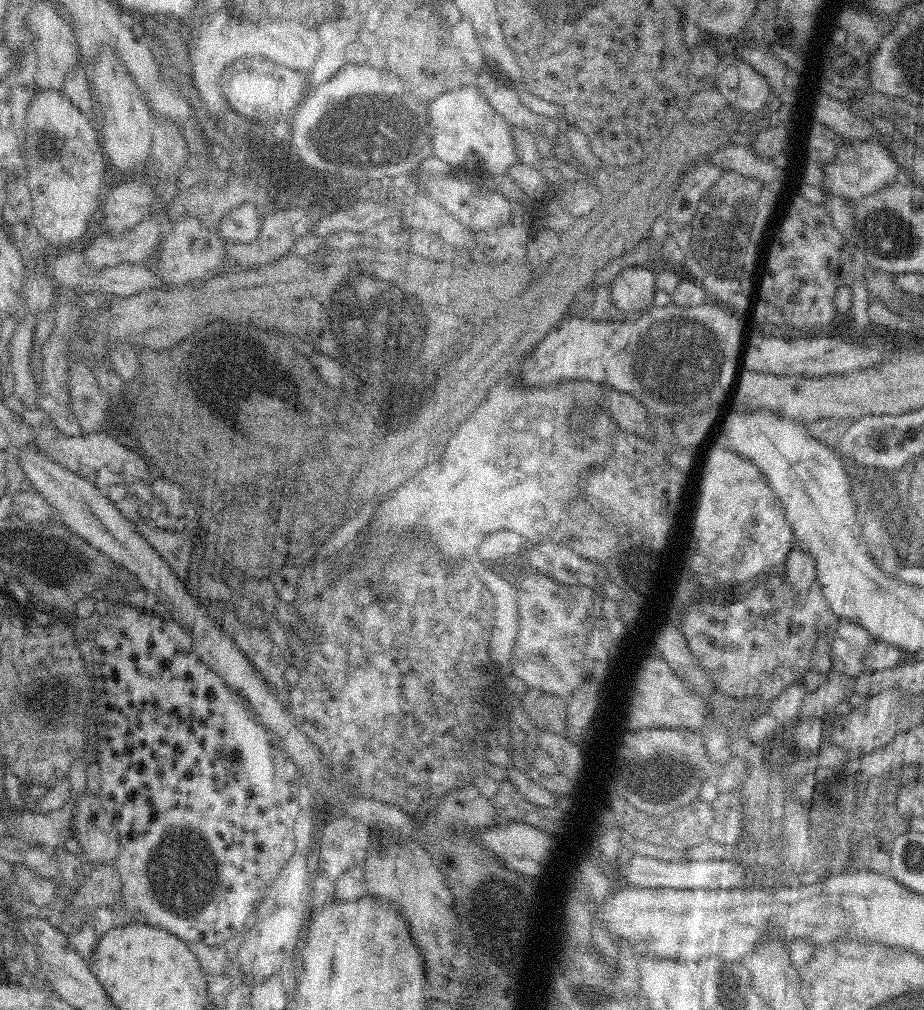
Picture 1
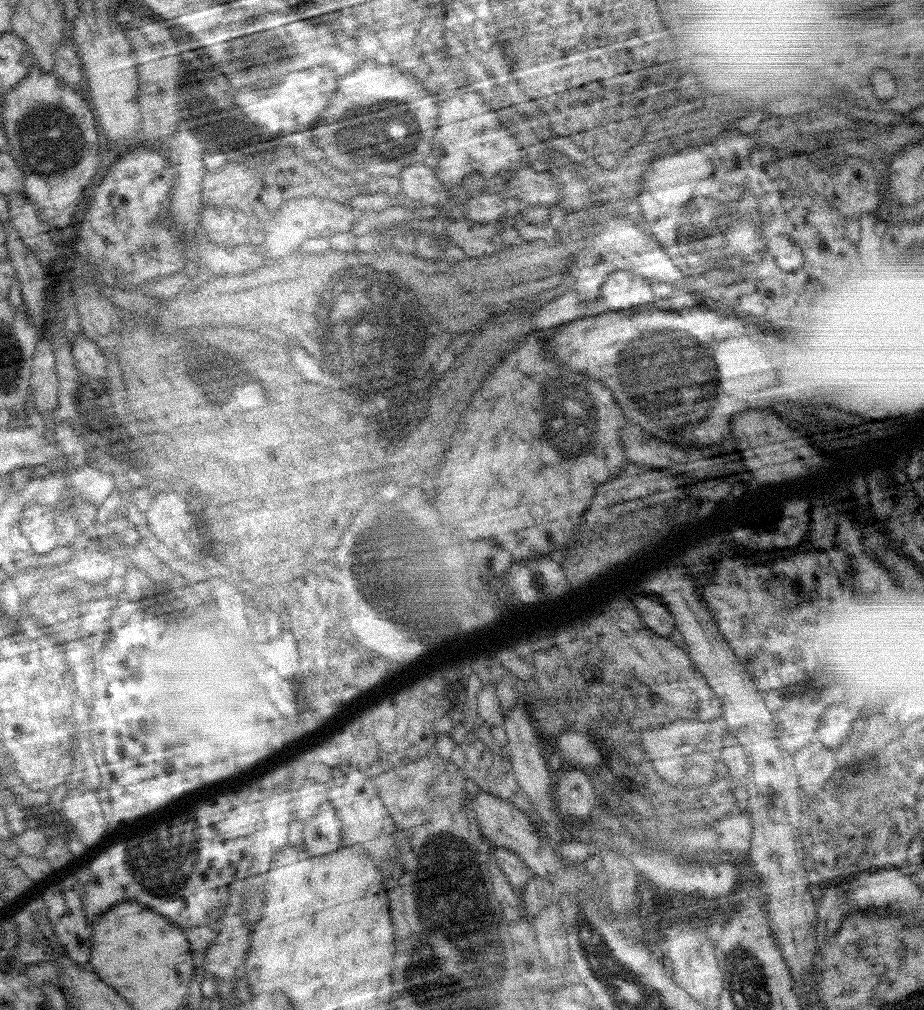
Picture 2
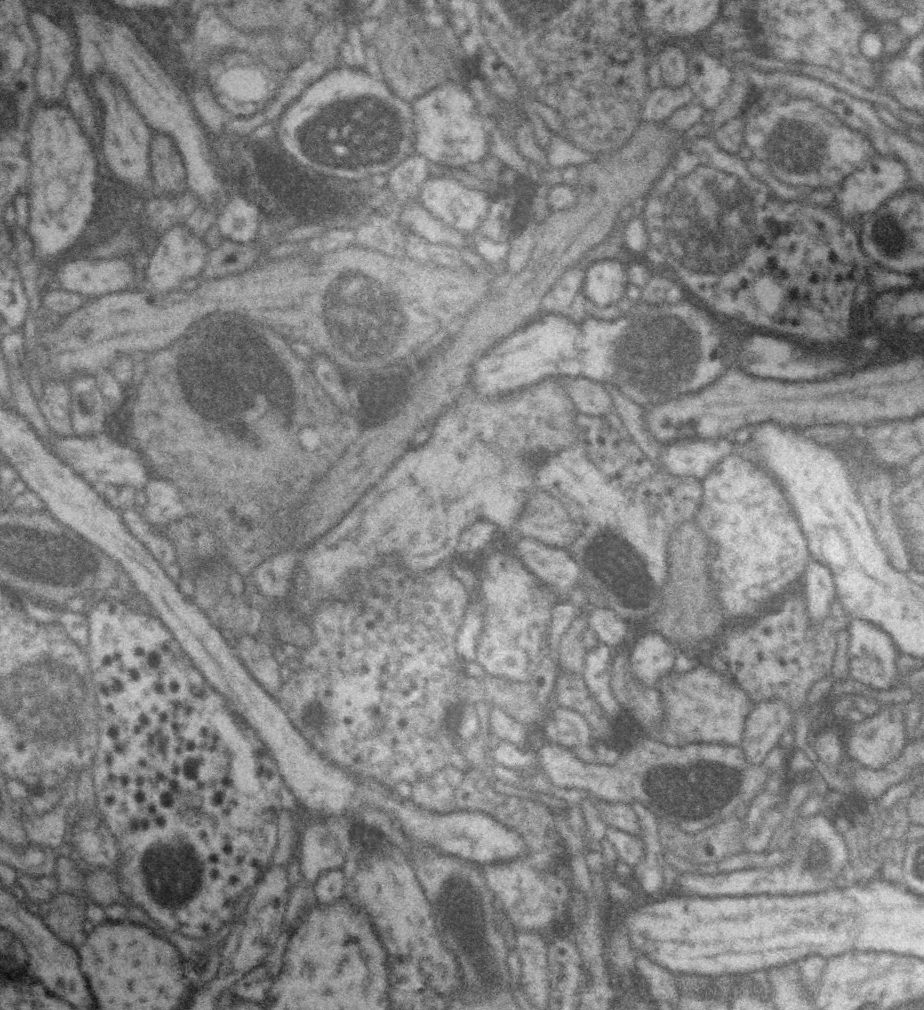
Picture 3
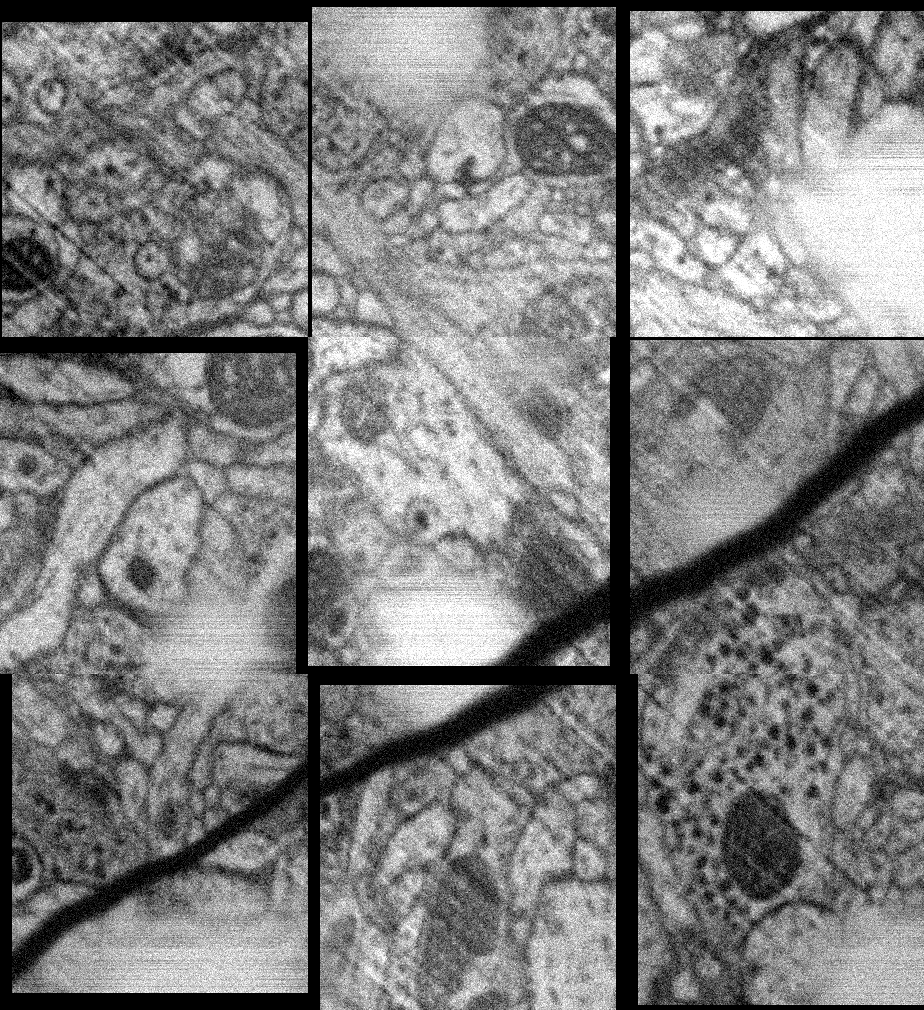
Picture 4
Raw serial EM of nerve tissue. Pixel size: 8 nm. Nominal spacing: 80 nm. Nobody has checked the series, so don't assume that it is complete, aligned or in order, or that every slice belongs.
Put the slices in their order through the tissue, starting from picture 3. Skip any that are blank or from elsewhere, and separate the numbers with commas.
3, 1, 4, 2

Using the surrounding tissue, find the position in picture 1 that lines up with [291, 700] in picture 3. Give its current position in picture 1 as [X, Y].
[303, 704]

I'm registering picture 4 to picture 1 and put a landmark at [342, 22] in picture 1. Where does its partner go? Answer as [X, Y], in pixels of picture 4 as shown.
[593, 34]

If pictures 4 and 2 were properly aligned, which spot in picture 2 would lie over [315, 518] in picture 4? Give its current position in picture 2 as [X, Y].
[629, 546]

